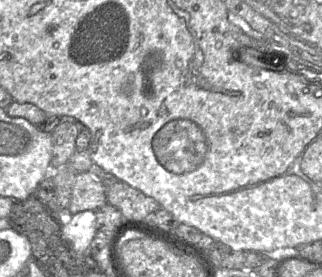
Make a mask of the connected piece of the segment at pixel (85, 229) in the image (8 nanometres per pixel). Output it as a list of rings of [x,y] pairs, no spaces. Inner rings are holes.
[[[82,211],[64,218],[63,233],[77,254],[88,249],[96,232],[95,211]]]

